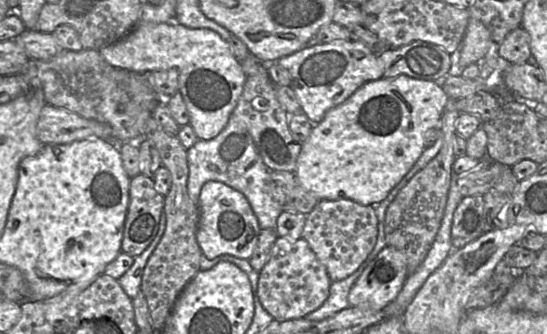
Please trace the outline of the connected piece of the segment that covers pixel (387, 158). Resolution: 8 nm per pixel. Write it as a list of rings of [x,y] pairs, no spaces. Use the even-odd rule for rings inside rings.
[[[399,75],[395,78],[381,78],[365,83],[343,103],[328,110],[320,123],[314,124],[309,137],[301,144],[301,151],[294,171],[296,178],[306,191],[310,192],[319,200],[349,199],[361,205],[379,204],[409,172],[421,156],[425,149],[425,134],[431,128],[439,128],[441,116],[445,110],[448,98],[447,94],[437,82],[415,79],[407,75]]]

